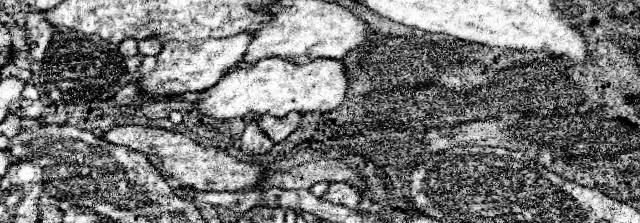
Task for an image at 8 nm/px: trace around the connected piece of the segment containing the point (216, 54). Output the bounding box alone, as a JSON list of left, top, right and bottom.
[142,32,252,96]

